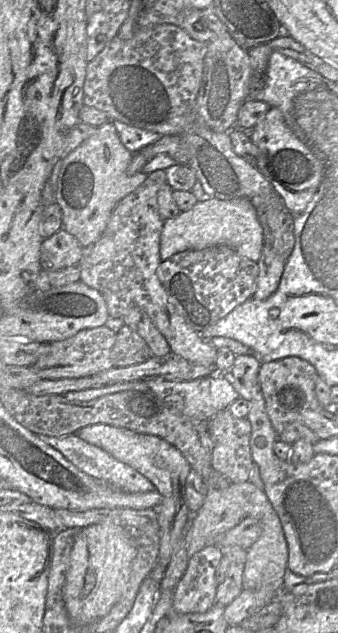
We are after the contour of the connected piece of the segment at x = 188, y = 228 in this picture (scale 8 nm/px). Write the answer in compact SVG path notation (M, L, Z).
M210 198L197 203L177 217L165 220L160 237L160 260L187 250L202 250L213 246L227 246L240 256L256 263L264 246L263 230L257 211L247 198L218 200Z

